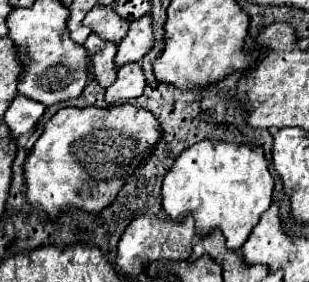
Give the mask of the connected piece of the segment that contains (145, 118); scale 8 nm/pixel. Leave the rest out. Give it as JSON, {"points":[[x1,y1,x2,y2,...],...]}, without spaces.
{"points":[[124,104,110,110,102,108,62,108,44,126,42,136,36,140,24,164,24,196,28,204,42,210,48,218,56,220,62,210,78,208,84,212,102,212,144,162,160,138,160,122,148,110]]}

